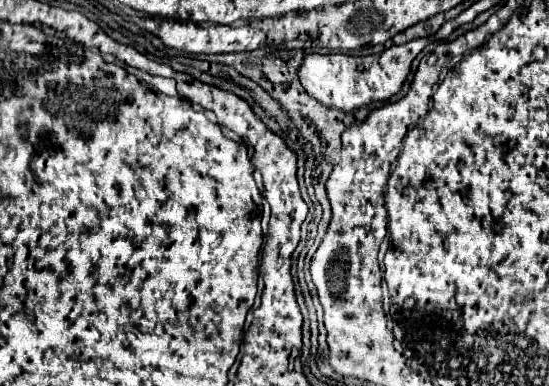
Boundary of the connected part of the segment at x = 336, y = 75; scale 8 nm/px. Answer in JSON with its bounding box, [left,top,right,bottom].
[297,38,427,114]

